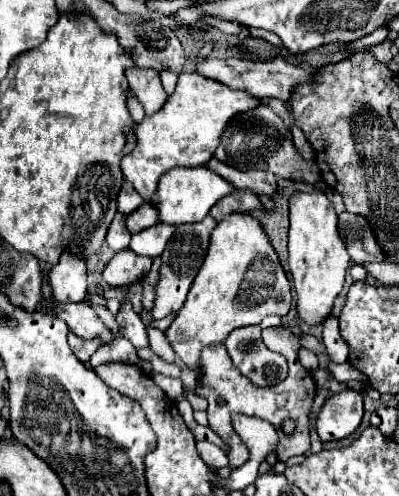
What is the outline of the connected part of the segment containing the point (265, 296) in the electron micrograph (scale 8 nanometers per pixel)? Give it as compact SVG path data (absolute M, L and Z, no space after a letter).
M235 212L215 226L203 266L191 284L183 308L165 334L175 354L199 372L199 352L203 346L223 342L239 326L261 324L269 314L285 316L289 308L291 282L263 224L249 212Z

